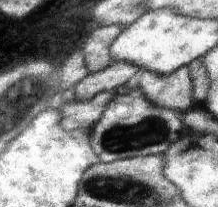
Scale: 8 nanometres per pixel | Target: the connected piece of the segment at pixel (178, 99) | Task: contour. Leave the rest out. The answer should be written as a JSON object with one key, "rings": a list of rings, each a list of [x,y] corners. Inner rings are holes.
{"rings":[[[188,65],[167,75],[142,69],[134,75],[134,80],[157,105],[182,112],[194,104],[193,78]]]}

